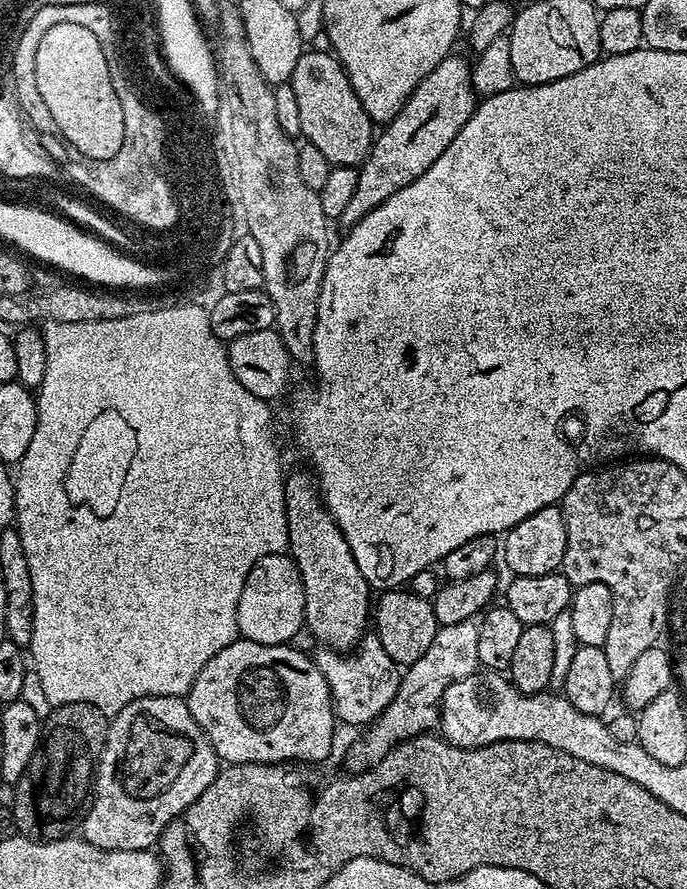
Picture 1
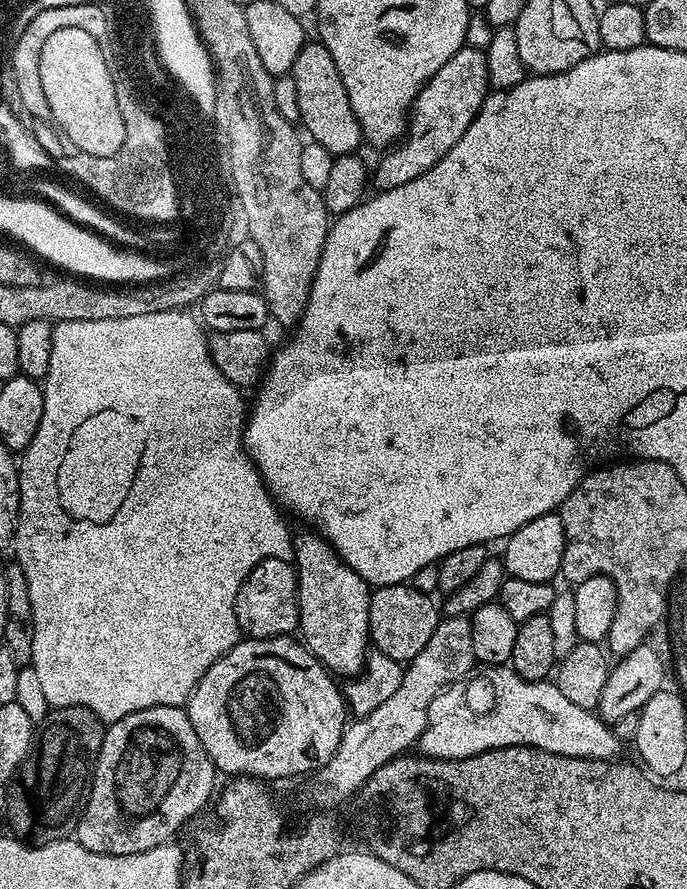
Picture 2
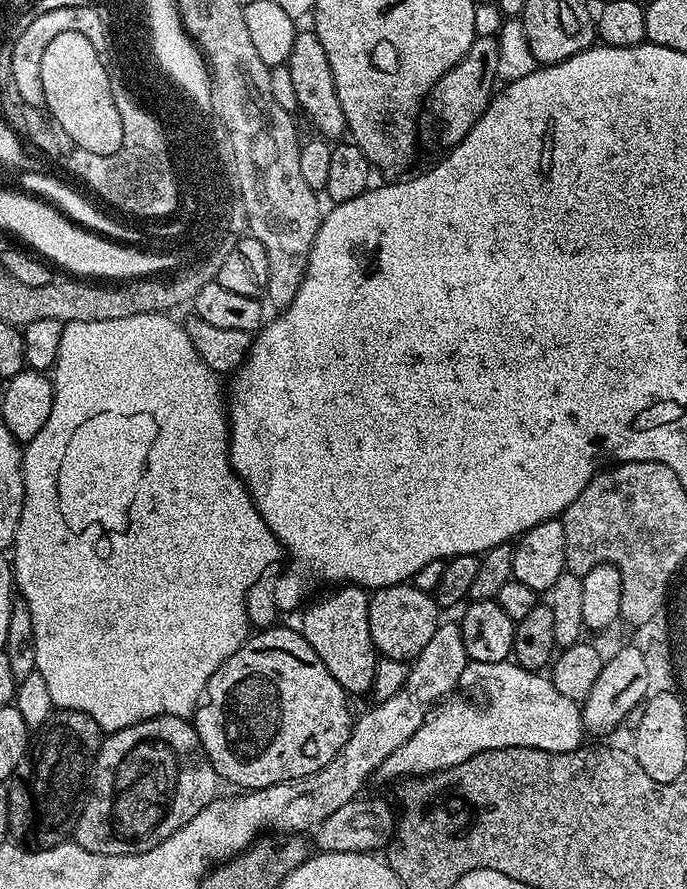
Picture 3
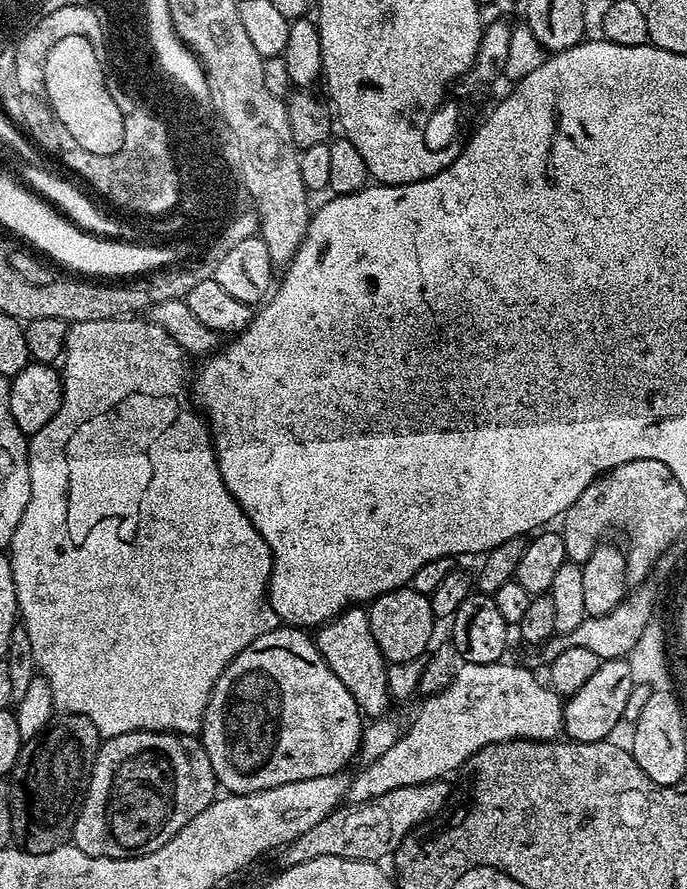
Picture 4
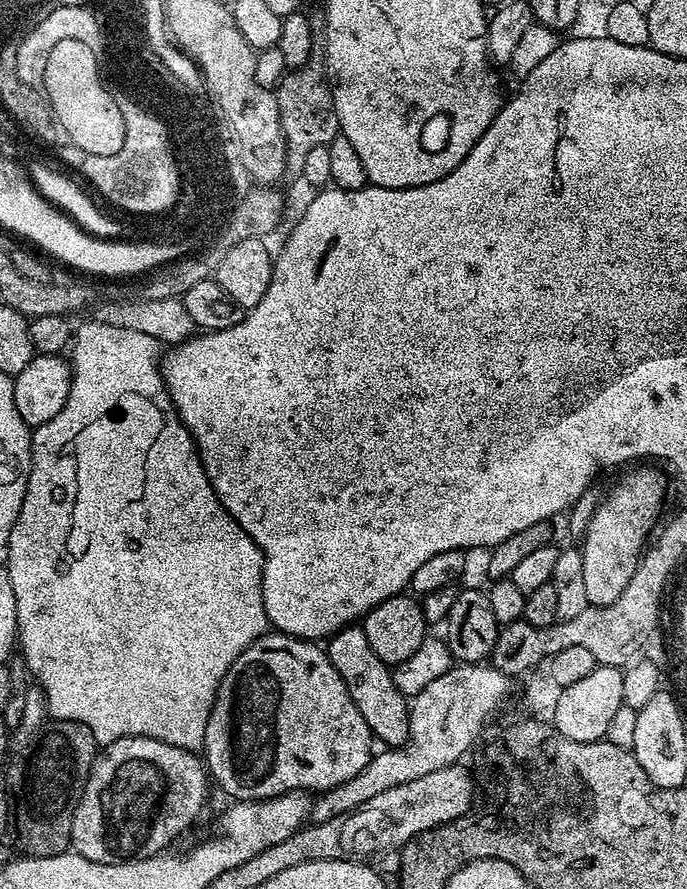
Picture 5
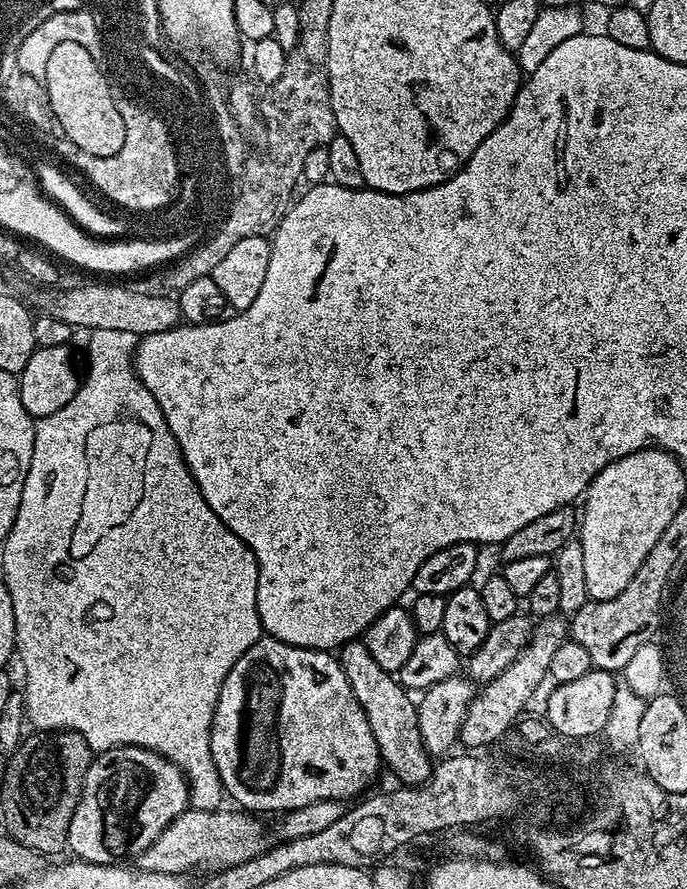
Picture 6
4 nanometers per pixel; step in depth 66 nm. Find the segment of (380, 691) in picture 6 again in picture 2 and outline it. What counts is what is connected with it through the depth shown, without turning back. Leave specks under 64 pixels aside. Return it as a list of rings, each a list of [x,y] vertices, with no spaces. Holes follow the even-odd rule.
[[[315,530],[296,532],[292,555],[299,588],[298,636],[333,677],[351,678],[364,669],[370,651],[368,623],[373,589]]]

